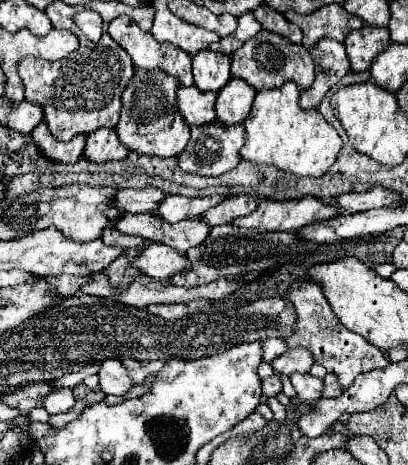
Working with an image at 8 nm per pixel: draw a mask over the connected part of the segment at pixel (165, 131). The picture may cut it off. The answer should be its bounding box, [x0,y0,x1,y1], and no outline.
[116,70,190,158]

